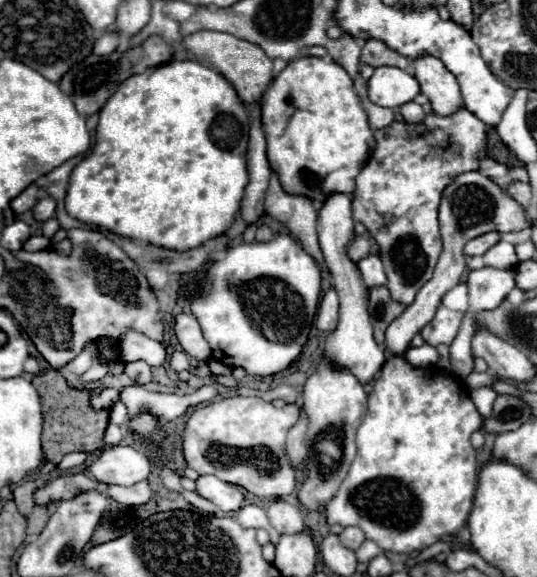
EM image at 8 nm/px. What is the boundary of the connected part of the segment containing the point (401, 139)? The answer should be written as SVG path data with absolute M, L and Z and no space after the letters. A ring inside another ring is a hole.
M461 107L459 111L441 117L429 113L421 123L393 121L389 127L375 131L375 149L367 159L365 167L357 175L357 189L353 193L353 219L363 223L367 231L379 245L379 255L387 273L387 287L399 303L413 303L419 289L431 279L437 259L441 255L443 243L439 235L439 203L443 197L443 189L461 173L477 171L479 161L487 157L487 131L489 127L481 123L471 111Z

